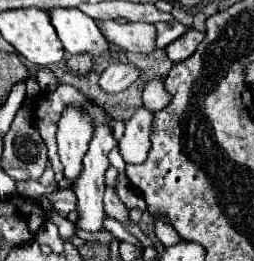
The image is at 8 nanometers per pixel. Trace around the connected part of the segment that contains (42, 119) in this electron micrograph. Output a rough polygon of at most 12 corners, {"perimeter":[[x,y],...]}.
{"perimeter":[[70,85],[40,95],[36,125],[48,147],[54,173],[63,172],[56,149],[60,113],[68,103],[82,103],[100,125],[104,109]]}

